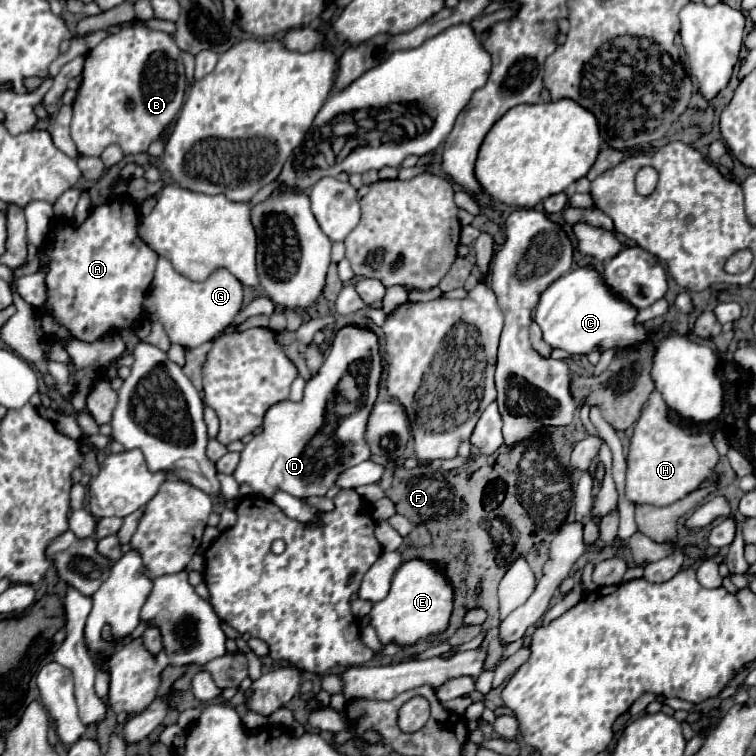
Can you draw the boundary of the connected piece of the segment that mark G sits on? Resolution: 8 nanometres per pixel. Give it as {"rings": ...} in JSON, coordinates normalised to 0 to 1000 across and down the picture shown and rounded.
{"rings":[[[210,340],[205,366],[194,385],[194,396],[189,398],[189,409],[197,414],[197,422],[210,425],[218,433],[224,451],[242,459],[263,459],[266,454],[282,448],[308,425],[319,406],[321,374],[300,356],[284,356],[271,372],[261,374],[234,361],[218,340]]]}

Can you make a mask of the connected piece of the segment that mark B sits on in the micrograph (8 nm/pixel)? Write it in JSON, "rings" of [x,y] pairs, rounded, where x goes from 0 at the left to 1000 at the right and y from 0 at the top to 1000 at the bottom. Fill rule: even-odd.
{"rings":[[[165,36],[160,44],[139,49],[112,78],[110,107],[97,134],[94,184],[102,192],[104,205],[131,208],[147,189],[157,192],[163,205],[192,202],[202,187],[213,181],[218,168],[234,155],[245,134],[245,94],[239,67],[229,49],[216,41],[200,41],[194,36]]]}

